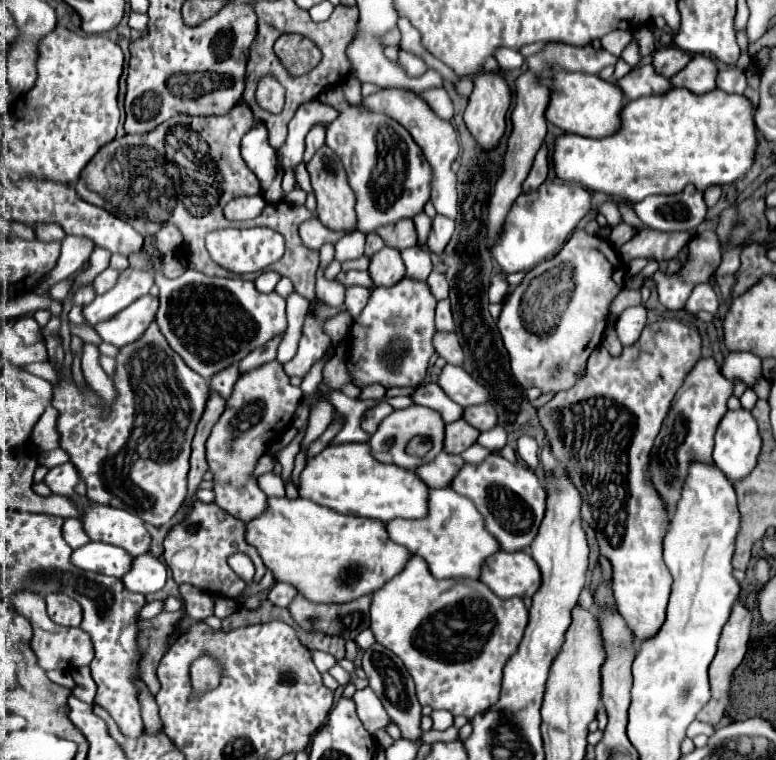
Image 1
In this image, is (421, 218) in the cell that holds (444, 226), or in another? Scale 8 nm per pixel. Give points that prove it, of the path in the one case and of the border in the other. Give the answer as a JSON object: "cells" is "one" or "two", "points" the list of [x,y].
{"cells":"two","points":[[426,247],[426,241],[432,226],[432,220]]}

